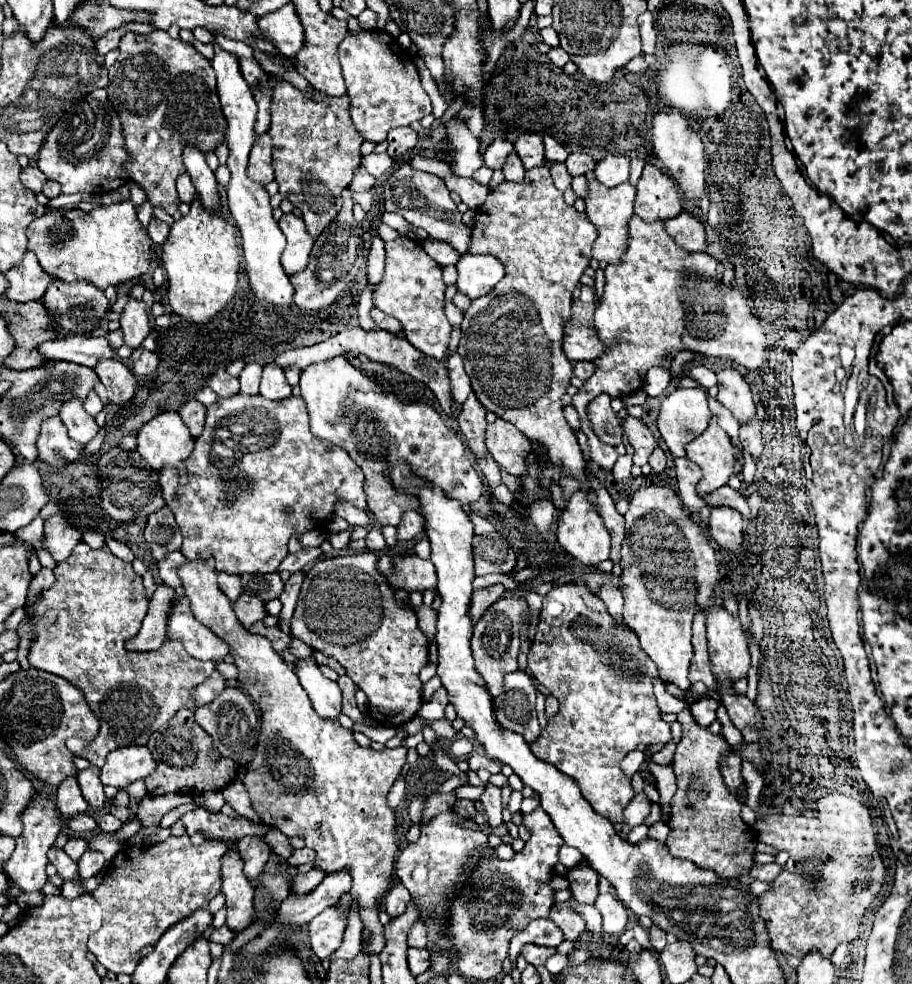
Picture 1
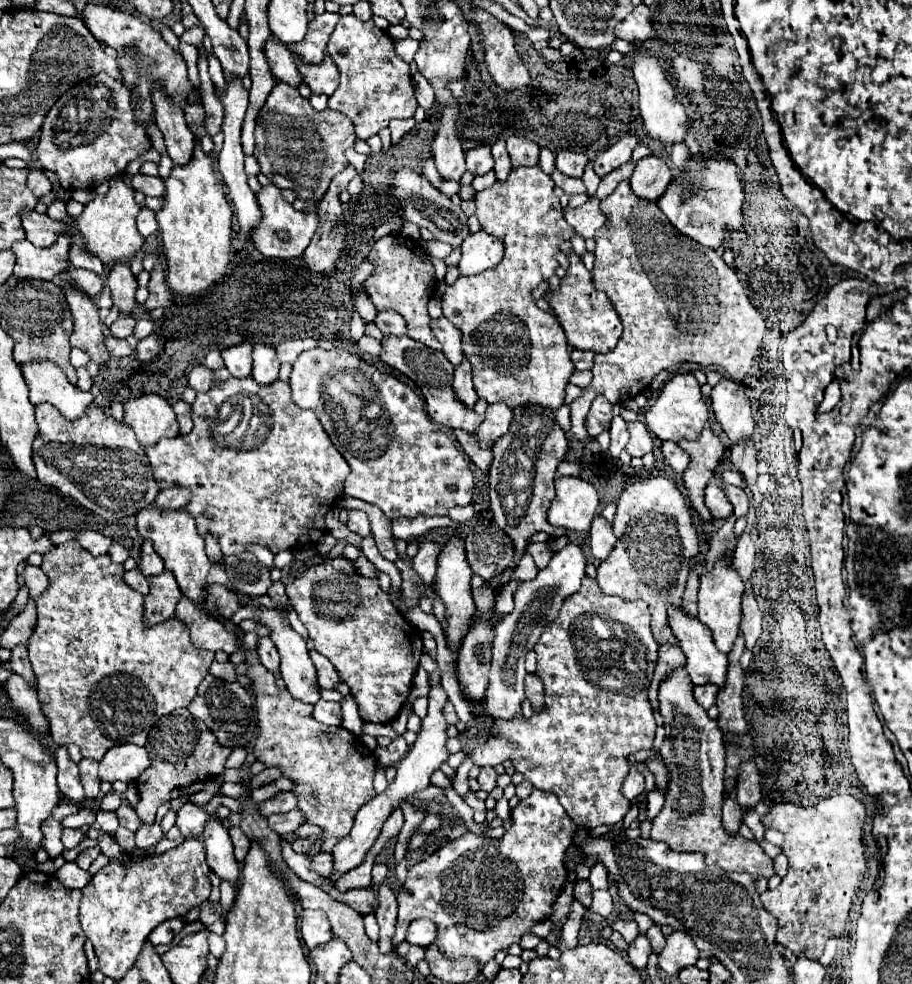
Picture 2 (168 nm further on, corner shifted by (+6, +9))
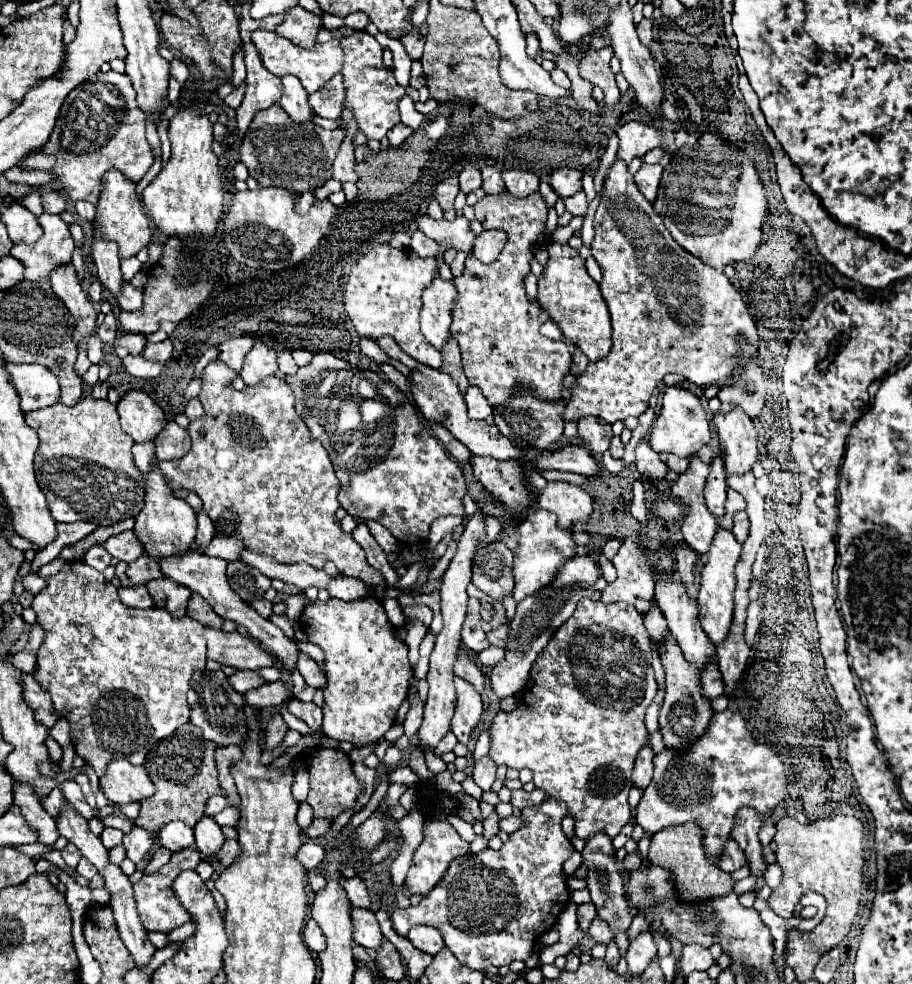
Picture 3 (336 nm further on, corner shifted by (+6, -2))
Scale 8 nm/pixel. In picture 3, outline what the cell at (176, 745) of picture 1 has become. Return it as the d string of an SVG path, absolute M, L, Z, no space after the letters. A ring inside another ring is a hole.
M189 722L177 728L173 736L167 736L165 740L157 742L149 750L149 756L145 758L145 770L151 782L155 784L157 792L141 802L141 812L135 824L149 832L155 832L173 820L181 820L193 828L197 820L205 814L207 800L215 794L219 796L225 794L217 778L217 766L213 758L215 750L217 746L205 740L201 736L201 730L197 726L191 726Z

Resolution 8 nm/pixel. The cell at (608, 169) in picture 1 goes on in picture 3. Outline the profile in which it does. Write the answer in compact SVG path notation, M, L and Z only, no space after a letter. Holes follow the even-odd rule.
M627 122L619 128L619 152L621 160L631 162L633 158L641 158L647 150L661 146L661 134L655 126L643 122Z

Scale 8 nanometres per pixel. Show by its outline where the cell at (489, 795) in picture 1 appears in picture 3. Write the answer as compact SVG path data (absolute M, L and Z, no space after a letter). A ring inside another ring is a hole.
M483 756L483 758L475 760L475 764L473 764L475 784L483 790L491 790L491 784L495 780L495 768L497 768L497 764L493 764L493 760L489 756Z

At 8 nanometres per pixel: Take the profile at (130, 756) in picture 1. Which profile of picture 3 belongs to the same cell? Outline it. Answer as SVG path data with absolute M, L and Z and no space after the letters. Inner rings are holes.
M115 760L109 764L107 774L101 778L101 790L109 802L121 806L129 802L141 802L155 794L155 786L149 780L143 766L133 766L129 760Z

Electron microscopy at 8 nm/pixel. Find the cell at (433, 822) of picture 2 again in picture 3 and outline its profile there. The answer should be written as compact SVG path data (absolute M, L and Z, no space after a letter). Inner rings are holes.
M339 878L341 886L347 890L353 908L371 908L367 886L361 878Z

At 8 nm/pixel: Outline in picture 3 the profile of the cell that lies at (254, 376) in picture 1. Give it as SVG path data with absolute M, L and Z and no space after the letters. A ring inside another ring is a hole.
M237 336L231 340L225 340L217 346L219 350L219 358L233 368L235 372L241 372L241 364L245 358L245 352L249 352L249 348L253 346L253 338L251 336Z

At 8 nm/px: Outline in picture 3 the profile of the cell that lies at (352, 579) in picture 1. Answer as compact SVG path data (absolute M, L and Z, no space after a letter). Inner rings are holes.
M373 596L355 602L329 598L327 602L305 604L301 614L307 638L325 652L327 686L323 690L323 732L337 742L365 746L377 742L393 726L413 676L407 660L407 646L395 638L393 626Z

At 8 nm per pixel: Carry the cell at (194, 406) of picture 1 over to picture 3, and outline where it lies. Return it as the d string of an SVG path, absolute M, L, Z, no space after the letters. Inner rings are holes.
M175 422L167 424L163 432L159 432L159 436L155 438L155 454L159 460L177 460L185 456L189 448L191 448L189 432L177 426Z

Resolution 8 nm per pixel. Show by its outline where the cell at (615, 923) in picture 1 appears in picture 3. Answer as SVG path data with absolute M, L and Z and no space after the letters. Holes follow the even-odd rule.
M593 920L591 928L589 928L589 936L591 936L597 944L605 944L605 946L613 940L609 926L607 926L607 924L601 924L601 920Z

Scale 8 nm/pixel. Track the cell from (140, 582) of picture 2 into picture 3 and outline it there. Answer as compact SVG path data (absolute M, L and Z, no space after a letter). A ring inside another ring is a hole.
M121 586L119 598L129 608L153 608L155 606L155 602L153 602L153 598L145 586L131 586L131 588Z

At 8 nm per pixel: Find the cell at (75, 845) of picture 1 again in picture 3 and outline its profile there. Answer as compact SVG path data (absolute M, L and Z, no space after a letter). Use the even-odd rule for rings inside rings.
M67 844L67 848L61 850L61 856L63 856L65 864L67 864L71 870L75 870L77 864L79 864L79 860L81 860L81 852L77 852L75 844Z

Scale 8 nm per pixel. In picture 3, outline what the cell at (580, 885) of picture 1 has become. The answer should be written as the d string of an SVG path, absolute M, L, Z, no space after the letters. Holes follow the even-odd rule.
M591 902L581 904L579 910L577 910L577 918L579 918L579 928L581 930L589 930L591 922L595 920L595 908L593 908L593 904Z

